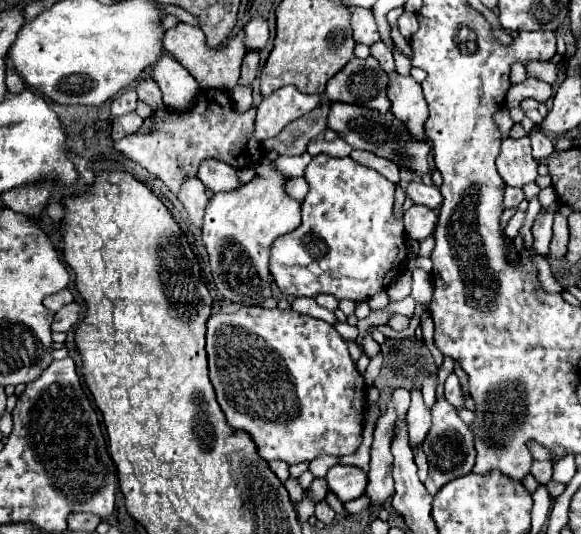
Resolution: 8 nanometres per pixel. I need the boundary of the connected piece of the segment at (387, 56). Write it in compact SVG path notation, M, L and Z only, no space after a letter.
M376 42L370 46L370 52L372 56L380 62L380 66L386 70L386 72L392 72L394 70L394 58L392 58L392 52L384 46L384 42Z

